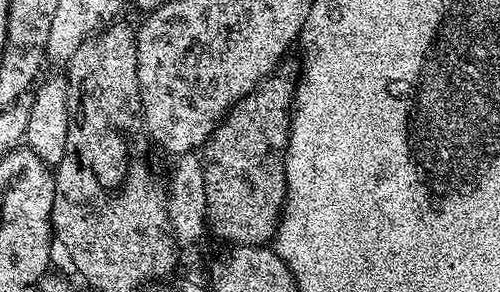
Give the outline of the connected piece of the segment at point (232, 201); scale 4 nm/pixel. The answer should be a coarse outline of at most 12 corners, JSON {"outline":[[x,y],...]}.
{"outline":[[293,80],[201,149],[210,235],[263,246],[287,199]]}

